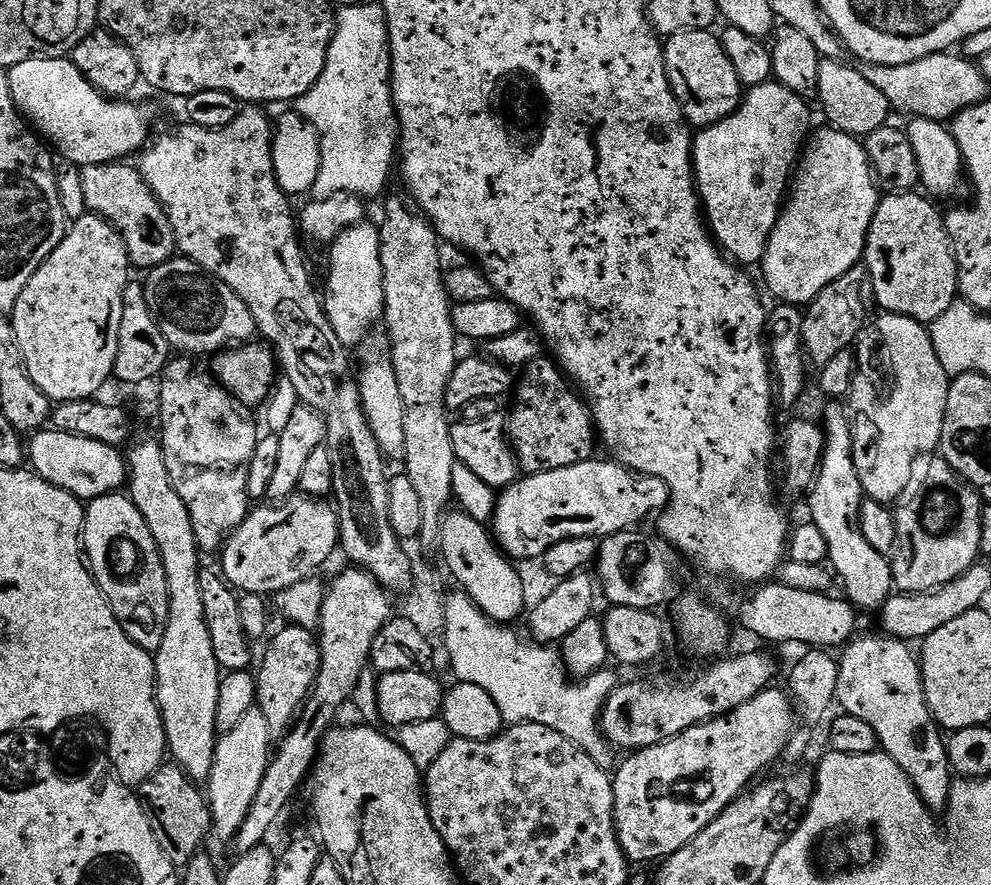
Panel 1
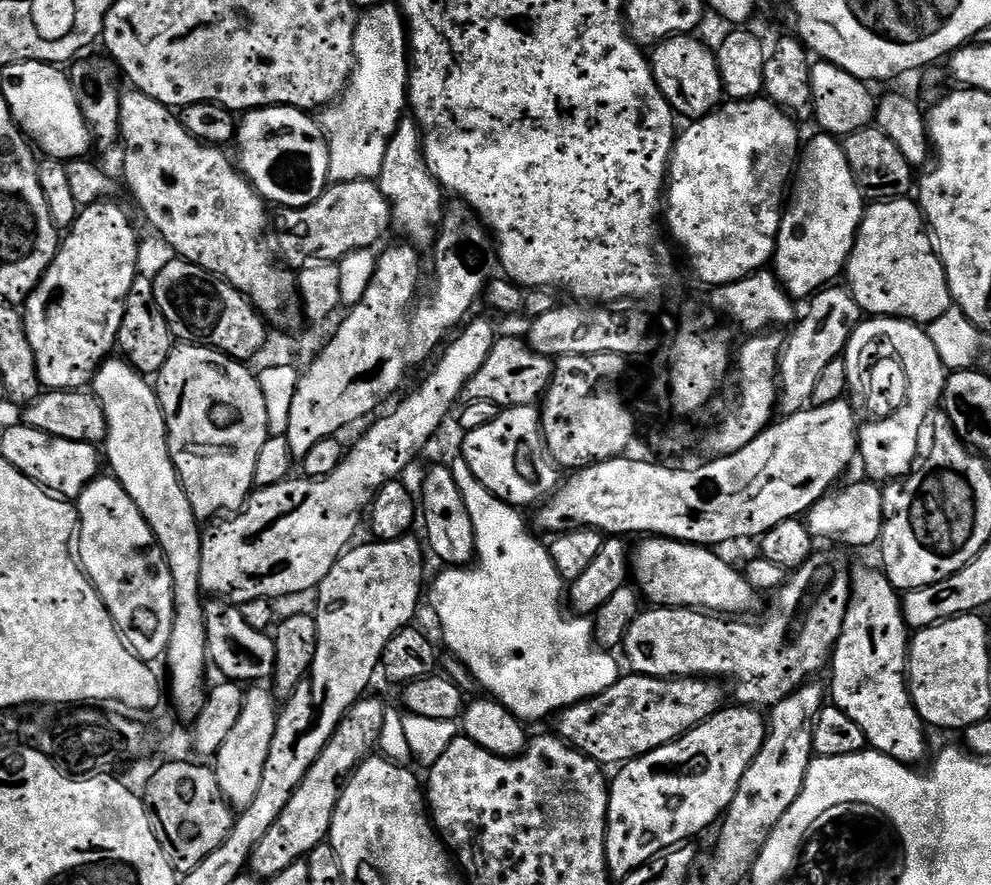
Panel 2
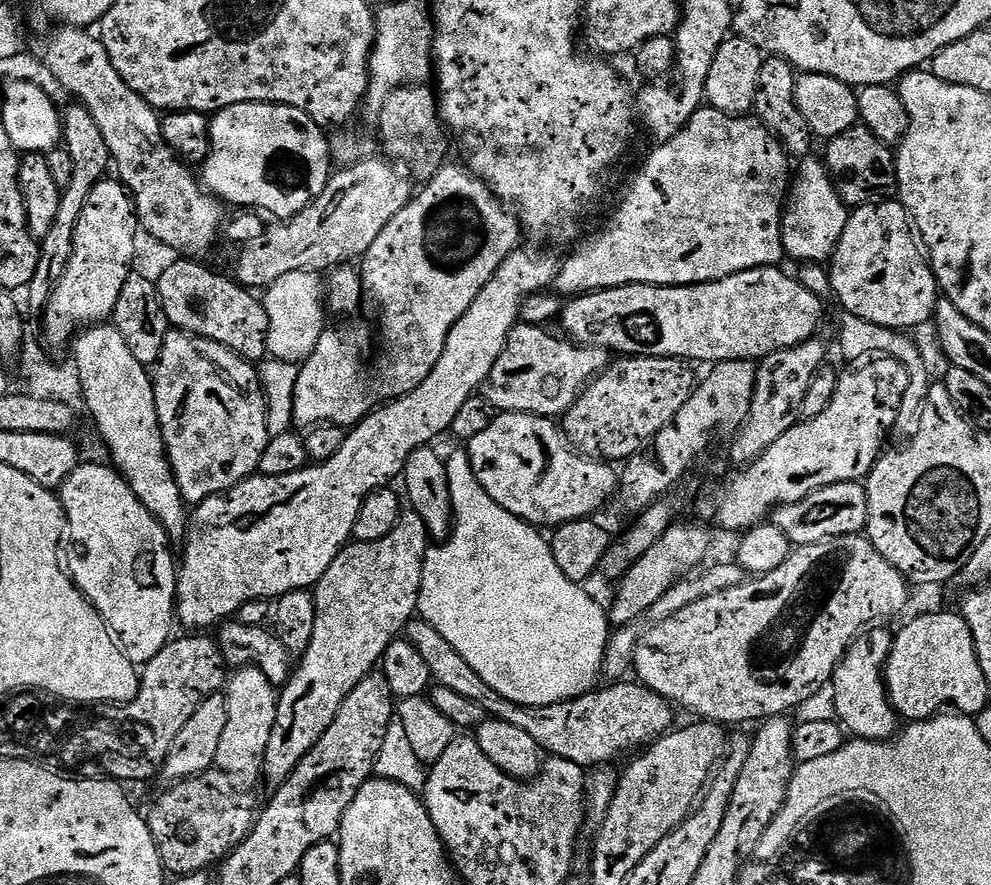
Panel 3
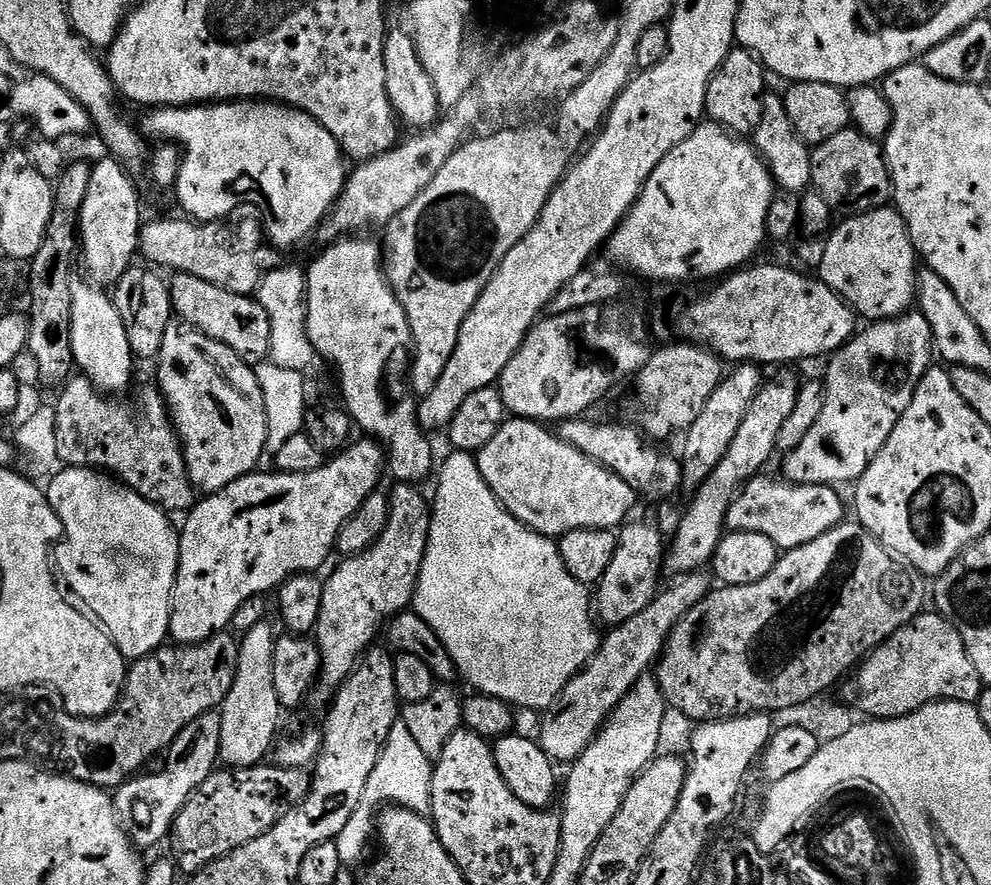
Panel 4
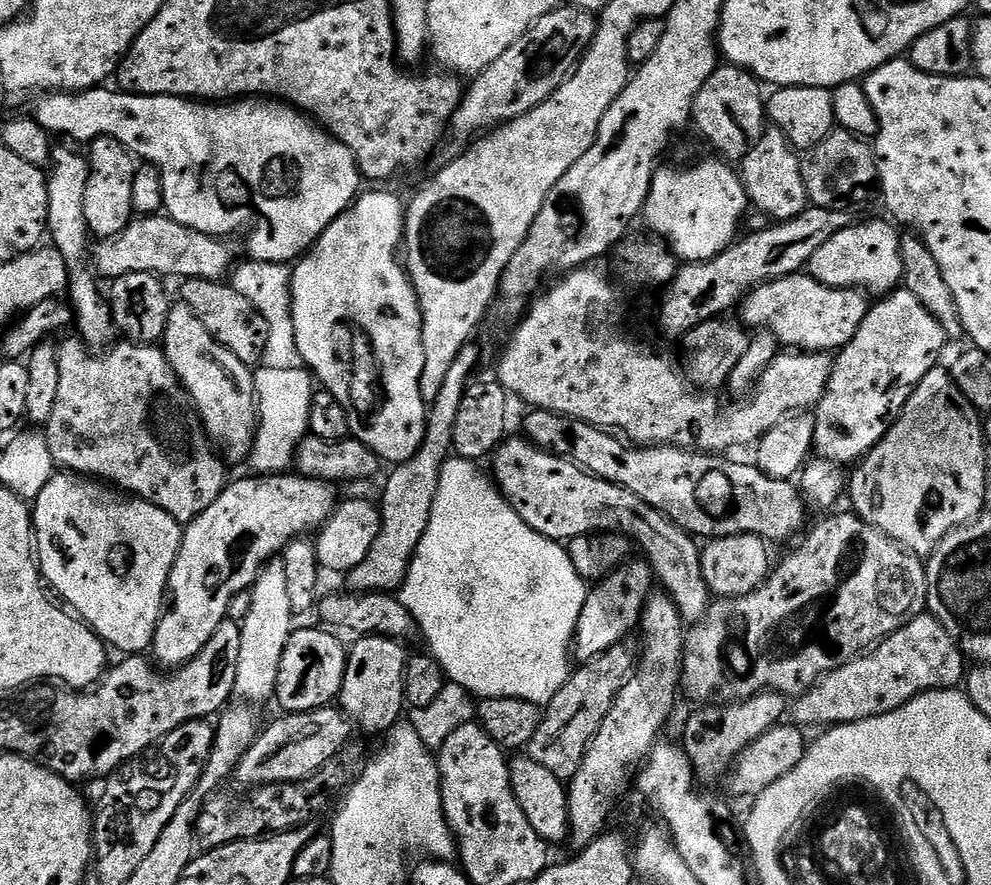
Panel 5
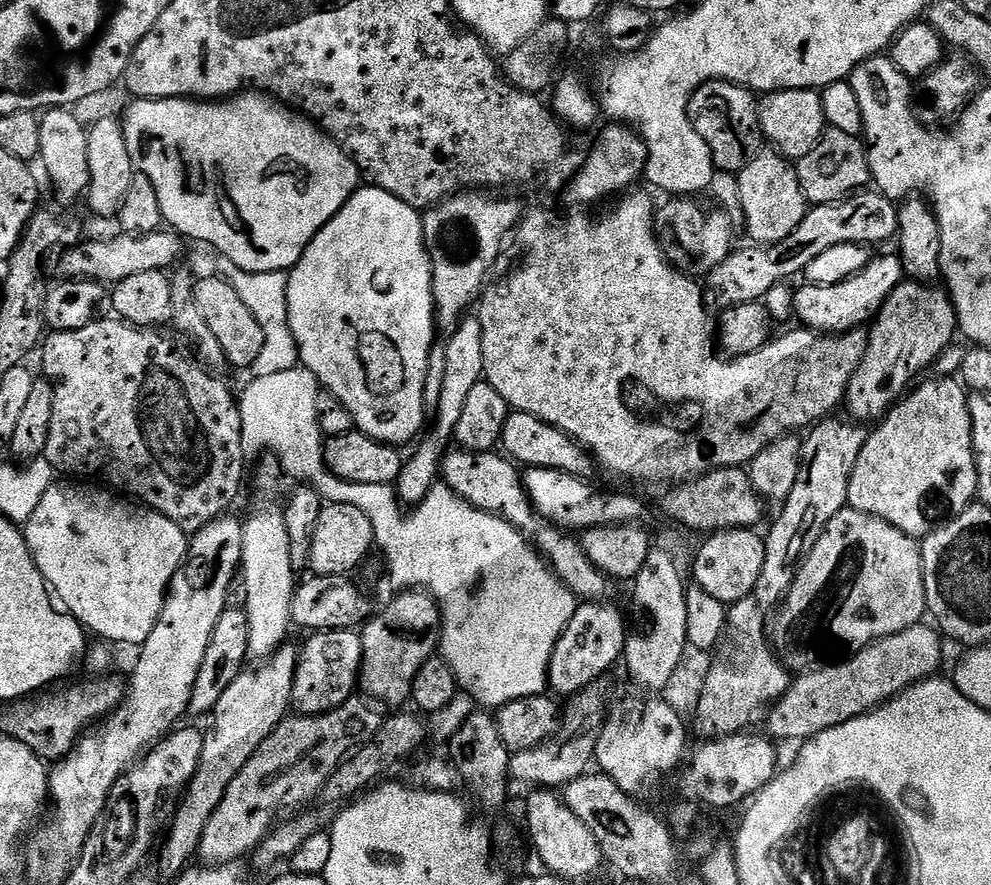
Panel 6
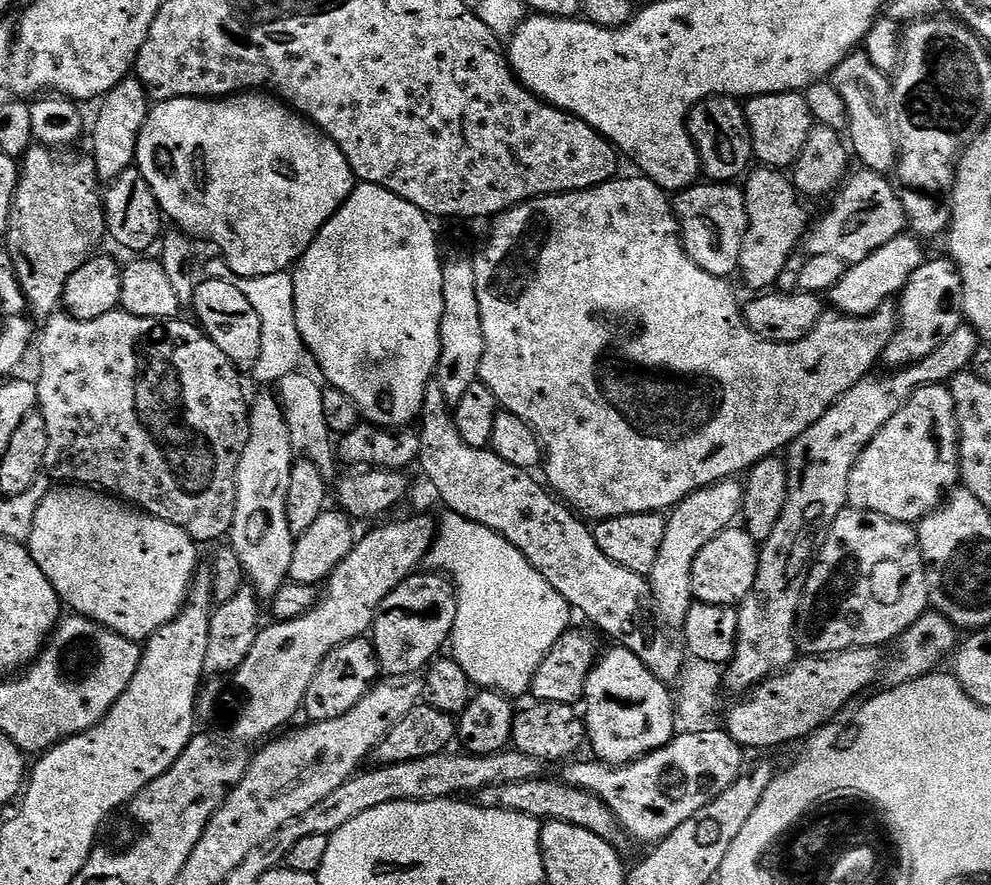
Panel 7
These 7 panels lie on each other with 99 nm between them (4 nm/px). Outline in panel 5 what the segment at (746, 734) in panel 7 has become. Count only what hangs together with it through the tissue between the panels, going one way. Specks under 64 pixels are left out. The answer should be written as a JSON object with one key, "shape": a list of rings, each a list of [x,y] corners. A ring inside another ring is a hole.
{"shape":[[[931,614],[916,616],[909,624],[902,626],[893,636],[881,640],[871,650],[859,655],[848,664],[843,664],[832,672],[822,676],[818,683],[808,692],[795,697],[790,712],[795,723],[800,726],[808,724],[824,724],[835,726],[838,724],[857,724],[859,720],[869,720],[882,714],[890,714],[906,702],[913,700],[924,692],[937,692],[940,688],[959,689],[966,680],[966,657],[961,652],[956,640]]]}

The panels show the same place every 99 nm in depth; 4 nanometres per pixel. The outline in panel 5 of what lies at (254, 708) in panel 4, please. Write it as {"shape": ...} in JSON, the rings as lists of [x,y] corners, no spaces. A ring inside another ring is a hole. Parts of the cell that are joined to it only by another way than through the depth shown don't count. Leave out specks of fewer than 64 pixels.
{"shape":[[[272,562],[260,573],[252,585],[252,605],[250,614],[240,624],[242,651],[238,653],[238,678],[235,695],[249,705],[271,701],[276,694],[278,666],[282,662],[282,650],[294,631],[294,613],[290,606],[290,597],[286,591],[286,574],[283,563]]]}

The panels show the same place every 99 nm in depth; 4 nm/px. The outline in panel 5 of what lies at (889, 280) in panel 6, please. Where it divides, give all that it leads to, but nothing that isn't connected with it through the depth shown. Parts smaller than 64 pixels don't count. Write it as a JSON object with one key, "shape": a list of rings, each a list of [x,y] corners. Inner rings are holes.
{"shape":[[[797,274],[759,284],[744,297],[738,313],[749,329],[769,328],[773,331],[778,344],[785,349],[832,354],[847,346],[850,338],[858,334],[858,326],[862,326],[862,318],[866,318],[869,307],[869,297],[863,291],[827,288],[813,276]]]}

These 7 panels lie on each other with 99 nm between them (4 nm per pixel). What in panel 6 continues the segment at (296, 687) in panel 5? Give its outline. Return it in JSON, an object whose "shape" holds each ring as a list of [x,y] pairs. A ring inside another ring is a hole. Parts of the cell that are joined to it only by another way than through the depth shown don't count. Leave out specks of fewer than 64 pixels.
{"shape":[[[314,632],[307,637],[296,660],[296,673],[292,687],[292,708],[306,716],[321,716],[335,708],[341,708],[357,691],[362,662],[360,632]]]}

